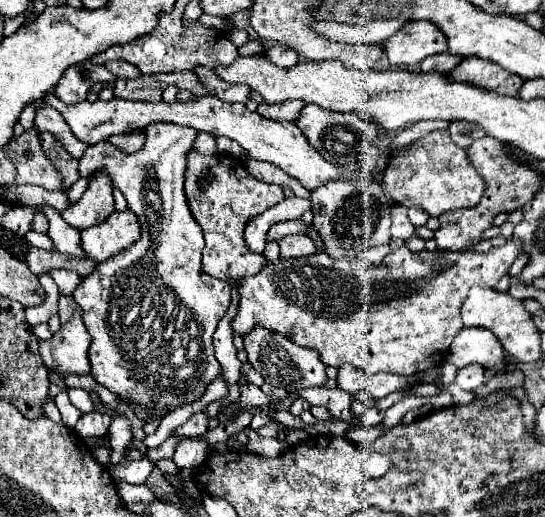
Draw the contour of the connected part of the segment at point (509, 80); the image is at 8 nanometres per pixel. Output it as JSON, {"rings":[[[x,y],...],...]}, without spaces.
{"rings":[[[464,58],[450,72],[450,78],[454,78],[454,82],[482,86],[482,90],[494,90],[496,94],[506,94],[506,96],[516,96],[524,82],[520,76],[510,74],[502,70],[498,64],[486,62],[482,58]]]}

